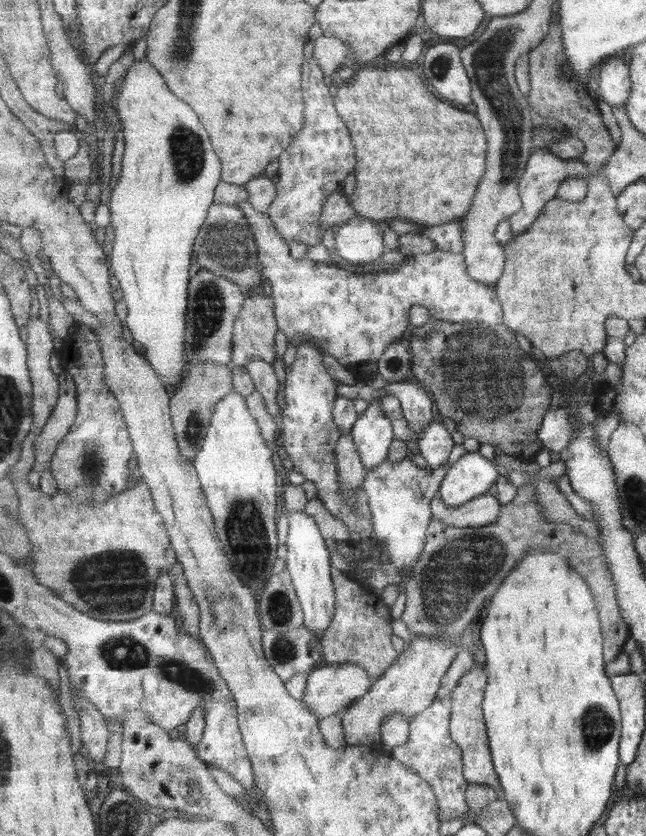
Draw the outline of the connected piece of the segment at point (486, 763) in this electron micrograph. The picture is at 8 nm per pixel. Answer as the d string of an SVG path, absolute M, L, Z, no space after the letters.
M485 664L475 665L459 681L452 691L452 739L461 747L464 755L464 775L470 784L483 784L502 792L502 784L493 762L492 747L484 717L484 696L488 688L488 673Z

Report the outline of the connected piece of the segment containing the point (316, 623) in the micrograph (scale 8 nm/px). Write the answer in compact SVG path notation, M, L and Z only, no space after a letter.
M303 510L287 514L289 533L285 542L287 546L286 569L291 573L298 599L304 612L304 624L319 639L327 634L332 625L336 609L336 587L332 579L332 553L330 553L325 538L319 532L317 522Z

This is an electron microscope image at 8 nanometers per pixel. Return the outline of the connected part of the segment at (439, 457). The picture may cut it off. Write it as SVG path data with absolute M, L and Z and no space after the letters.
M434 421L425 430L418 444L420 454L431 469L439 468L441 464L448 462L455 445L451 432L441 422Z

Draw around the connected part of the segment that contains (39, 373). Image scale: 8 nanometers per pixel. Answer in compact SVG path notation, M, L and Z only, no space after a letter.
M41 316L27 324L28 339L28 368L32 374L33 400L32 412L34 424L37 428L37 436L43 430L45 424L50 422L54 412L54 406L61 395L60 374L51 370L51 352L55 350L54 336L50 326Z

